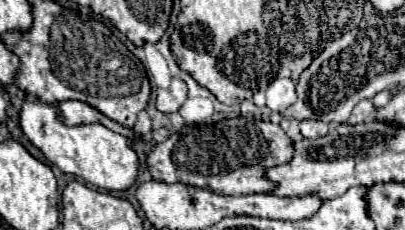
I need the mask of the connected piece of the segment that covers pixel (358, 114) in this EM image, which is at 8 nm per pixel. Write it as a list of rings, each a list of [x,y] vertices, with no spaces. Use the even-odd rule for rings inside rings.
[[[360,100],[356,106],[354,106],[354,110],[352,110],[352,116],[348,118],[348,124],[362,124],[362,122],[366,122],[372,114],[374,114],[374,104],[372,104],[372,100]]]

